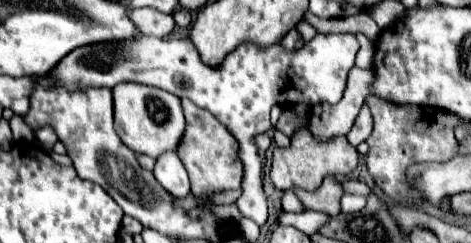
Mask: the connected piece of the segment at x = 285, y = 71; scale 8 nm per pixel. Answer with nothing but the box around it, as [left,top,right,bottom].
[43,32,359,226]

